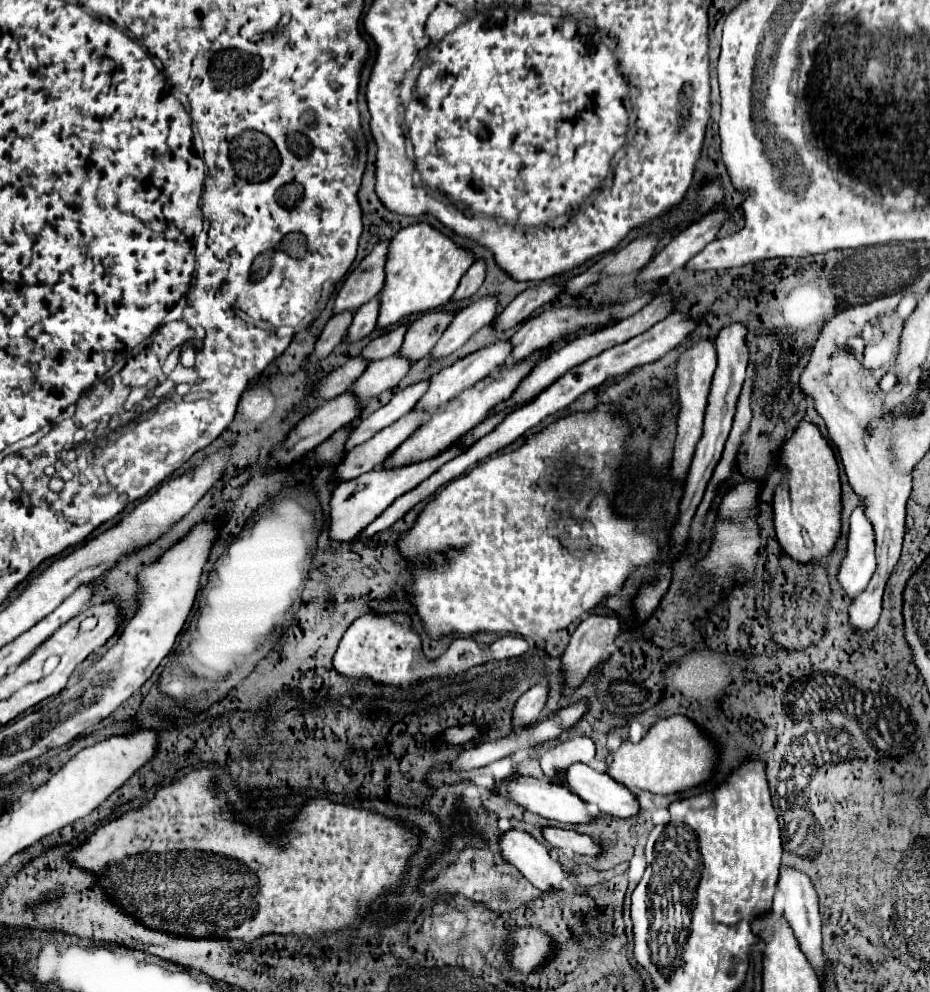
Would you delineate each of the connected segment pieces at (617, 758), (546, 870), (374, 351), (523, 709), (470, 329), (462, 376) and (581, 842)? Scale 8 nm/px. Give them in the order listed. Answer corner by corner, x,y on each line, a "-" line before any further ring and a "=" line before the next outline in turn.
674,715
656,721
648,729
646,737
638,743
624,739
620,747
612,753
612,761
606,773
626,787
634,785
656,795
670,795
708,781
712,777
716,757
716,745
690,719
=
510,829
500,833
498,849
500,855
504,855
504,861
514,865
534,887
542,891
560,889
562,881
568,877
564,867
550,857
548,849
526,831
=
400,325
392,331
386,331
382,335
378,335
376,339
372,339
364,351
362,351
362,357
370,359
370,361
378,361
378,359
386,359
390,357
392,353
396,353
396,349
400,349
402,341
404,341
404,333
406,333
408,325
=
538,683
534,687
530,687
516,703
514,707
514,731
518,731
524,725
532,725
534,721
538,721
544,705
546,705
546,697
548,697
548,685
546,683
=
488,295
488,297
480,297
478,301
462,309
448,325
446,333
440,337
436,347
432,349
432,357
434,359
444,357
454,353
458,347
462,347
470,335
474,335
484,325
492,323
492,319
496,317
496,307
498,307
498,299
494,295
=
508,339
508,341
496,341
496,343
488,345
488,347
482,347
482,349
474,351
474,353
466,355
464,359
458,359
452,367
446,367
446,369
442,369
438,375
432,377
432,385
430,385
428,393
418,401
418,405
424,407
426,411
428,411
428,409
430,409
430,411
438,409
440,405
448,403
448,401
450,401
454,395
458,395
460,391
472,387
474,383
478,383
480,379
484,379
484,377
488,377
492,371
496,371
500,365
508,363
510,357
512,357
512,341
=
542,827
542,831
544,831
544,839
558,849
572,851
578,855
588,855
588,857
602,855
602,843
590,835
580,835
576,831
558,829
558,827

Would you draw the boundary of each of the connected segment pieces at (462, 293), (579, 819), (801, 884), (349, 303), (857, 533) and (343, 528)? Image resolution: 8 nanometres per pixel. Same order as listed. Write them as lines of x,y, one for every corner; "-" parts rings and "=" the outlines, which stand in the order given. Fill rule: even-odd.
482,259
474,261
472,267
464,273
464,277
462,277
462,281
460,281
460,285
454,293
454,299
460,301
460,299
466,299
466,297
474,295
478,291
478,287
482,285
484,277
486,277
486,263
=
506,777
506,779
500,779
494,787
492,787
494,795
506,799
506,801
512,801
520,807
524,807
526,811
534,813
534,815
540,815
544,819
556,819
560,823
588,823
592,821
592,813
586,811
586,807
582,805
582,799
576,797
574,793
570,793
568,789
564,789
562,785
558,783
550,783
550,781
540,781
540,779
534,779
534,777
=
780,867
780,879
778,879
778,889
774,895
772,911
786,915
786,921
794,929
800,949
804,949
804,955
812,963
814,971
820,975
820,971
826,965
826,957
822,953
822,935
820,935
820,911
818,911
818,893
810,881
810,877
794,867
=
390,239
378,243
362,261
360,265
350,273
350,277
344,281
336,303
334,313
342,313
346,309
358,309
366,301
374,299
382,287
384,287
384,259
388,257
388,245
=
858,507
850,517
850,531
848,531
848,545
846,555
840,561
838,569
838,583
842,591
854,599
860,595
868,581
872,579
876,569
874,557
874,531
868,519
864,517
862,507
=
520,403
520,405
512,405
492,417
486,417
482,423
478,423
474,429
470,429
468,433
464,433
464,437
456,439
448,449
440,451
436,457
430,457
430,459
424,459
424,461
418,461
418,463
412,463
412,465
404,465
404,467
396,467
396,469
372,469
360,477
356,477
354,481
344,481
336,487
334,495
332,495
332,501
330,501
330,507
332,507
332,527
330,527
330,539
332,541
350,541
354,539
360,531
364,531
376,517
380,517
380,513
384,513
386,507
390,507
400,495
412,491
416,485
420,485
424,479
428,479
432,473
436,473
444,463
448,463
450,459
458,457
460,453
464,453
470,445
474,445
480,437
488,435
490,429
496,429
496,425
500,425
500,419
504,419
510,411
516,411
520,407
524,407
526,403

